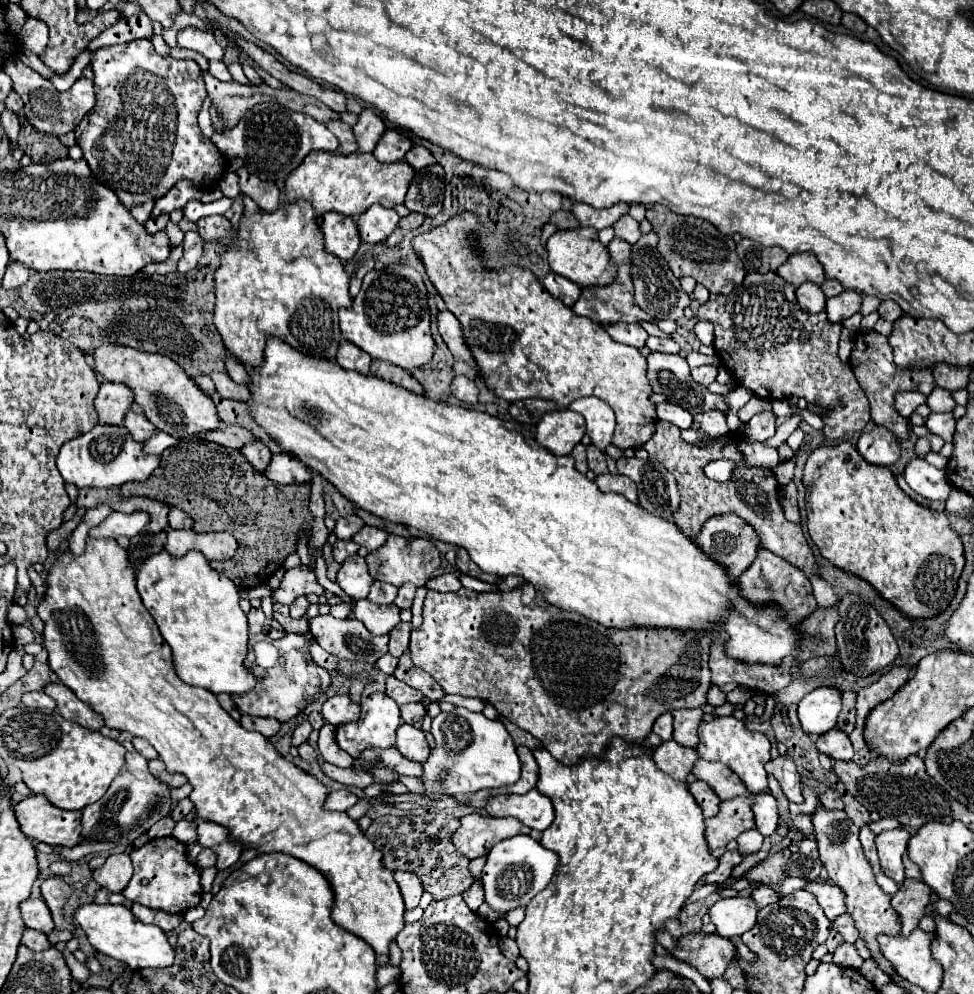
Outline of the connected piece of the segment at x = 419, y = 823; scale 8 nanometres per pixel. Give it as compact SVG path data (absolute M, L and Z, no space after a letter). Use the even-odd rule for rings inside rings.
M424 812L416 816L382 816L376 818L366 830L368 840L382 852L382 862L392 872L406 870L422 880L424 892L434 900L444 900L466 892L474 884L474 876L468 870L468 858L464 858L452 844L452 834L460 828L456 816L444 812Z

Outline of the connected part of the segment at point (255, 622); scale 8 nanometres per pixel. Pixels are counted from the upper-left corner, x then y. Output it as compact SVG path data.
M252 608L246 616L248 616L248 624L250 624L250 642L270 640L270 638L266 638L266 634L262 632L262 626L264 626L264 624L270 624L270 626L274 626L274 628L278 628L278 630L284 630L274 618L266 618L260 608L258 608L258 610Z

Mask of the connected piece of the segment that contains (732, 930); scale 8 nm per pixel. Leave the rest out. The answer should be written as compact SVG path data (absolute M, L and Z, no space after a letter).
M722 898L710 908L712 924L716 926L716 932L722 938L736 938L742 936L746 930L750 930L756 924L758 906L752 898Z

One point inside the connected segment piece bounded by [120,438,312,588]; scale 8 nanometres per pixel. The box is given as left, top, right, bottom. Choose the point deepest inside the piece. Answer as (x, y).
(216, 486)

